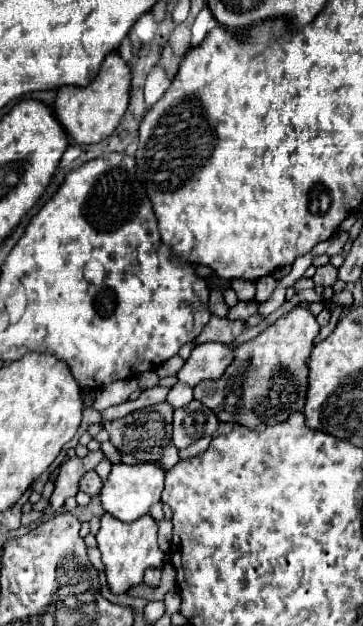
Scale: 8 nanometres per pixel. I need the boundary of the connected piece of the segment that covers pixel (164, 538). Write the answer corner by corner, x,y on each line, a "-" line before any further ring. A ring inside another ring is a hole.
163,518
158,522
158,544
162,552
166,553
171,548
172,529
173,525
171,520

